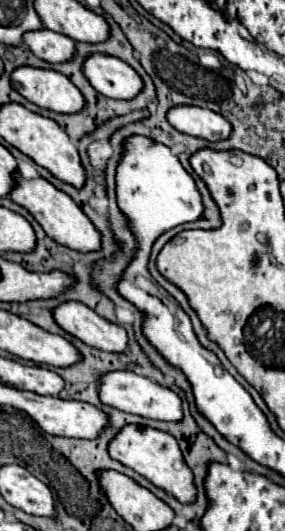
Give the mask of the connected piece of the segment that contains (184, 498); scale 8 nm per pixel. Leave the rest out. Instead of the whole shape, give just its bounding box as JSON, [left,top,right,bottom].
[109,424,195,502]

